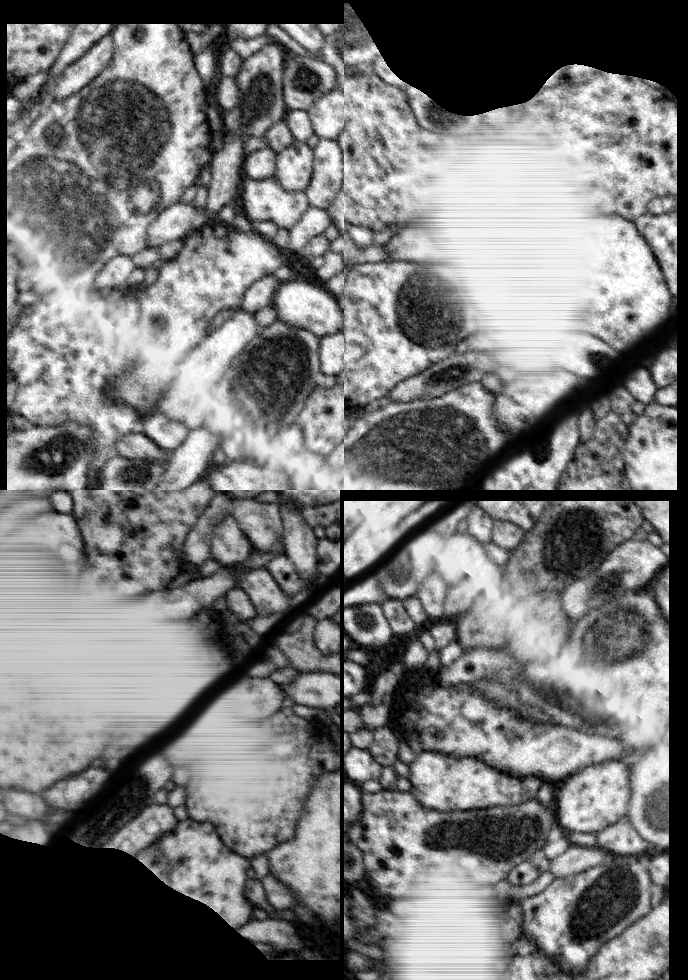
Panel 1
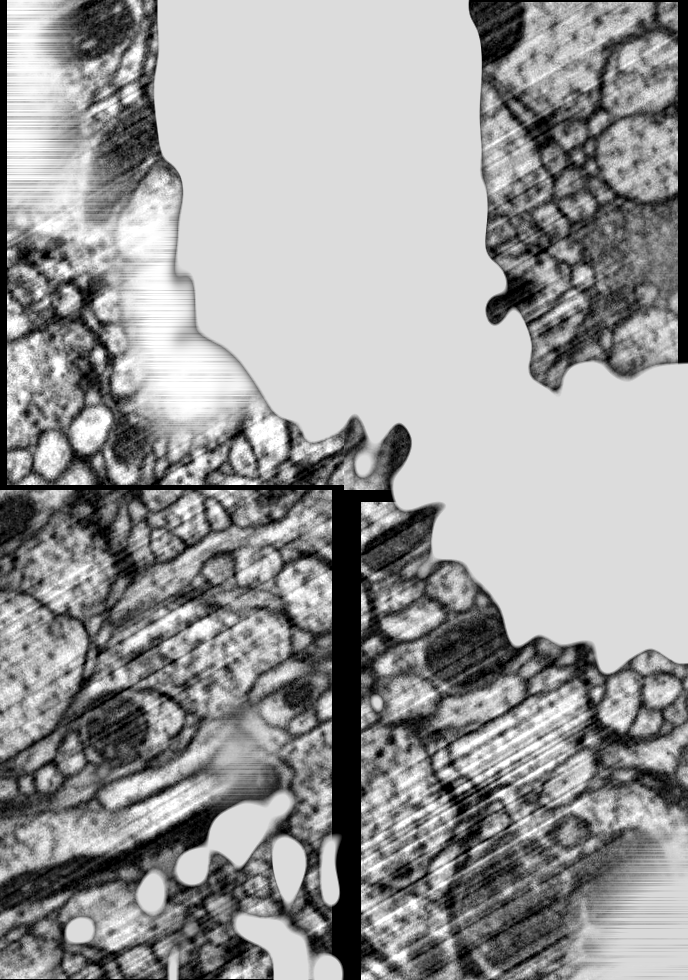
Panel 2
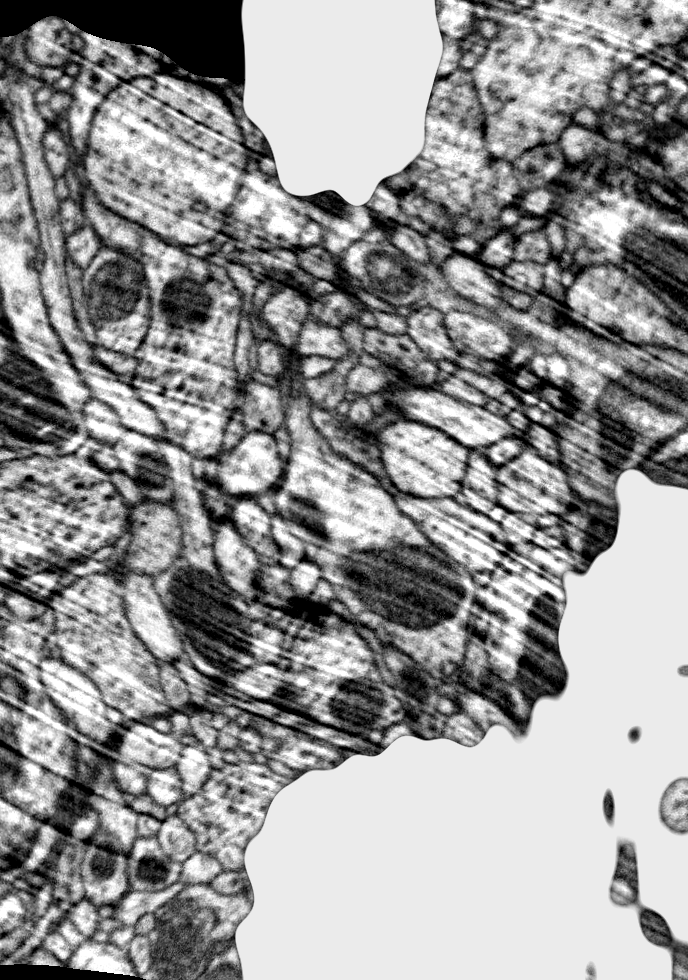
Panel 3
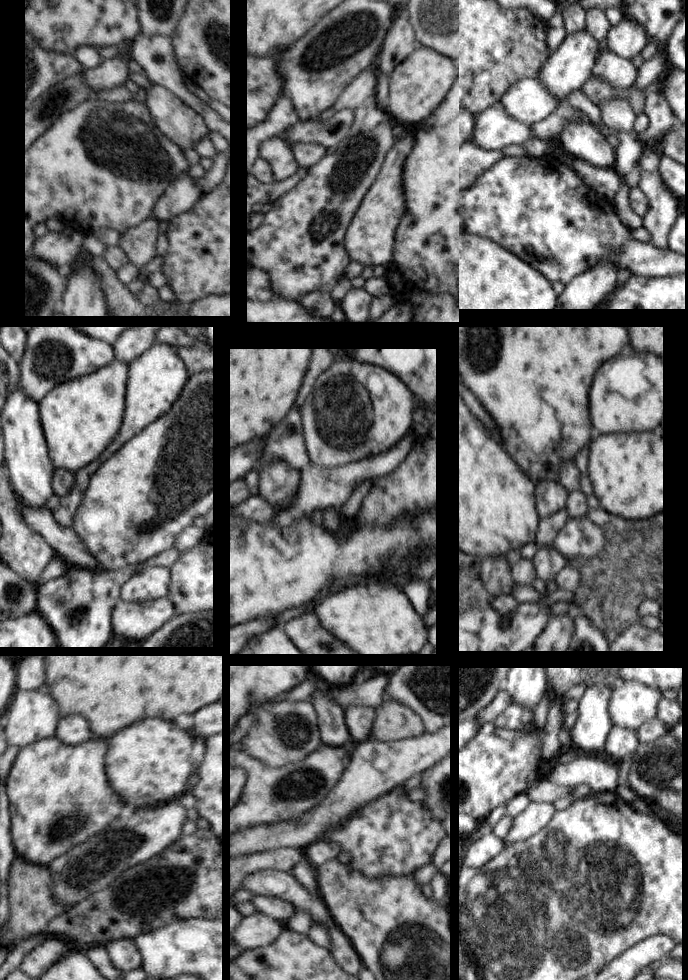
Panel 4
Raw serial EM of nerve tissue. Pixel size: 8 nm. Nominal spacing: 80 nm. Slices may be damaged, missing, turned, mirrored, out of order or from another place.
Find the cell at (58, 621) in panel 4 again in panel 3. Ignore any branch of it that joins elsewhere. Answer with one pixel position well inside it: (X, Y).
(253, 466)

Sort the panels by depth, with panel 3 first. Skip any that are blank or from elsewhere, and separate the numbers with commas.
3, 2, 1, 4

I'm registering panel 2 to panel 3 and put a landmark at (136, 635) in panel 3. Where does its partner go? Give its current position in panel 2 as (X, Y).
(513, 710)

